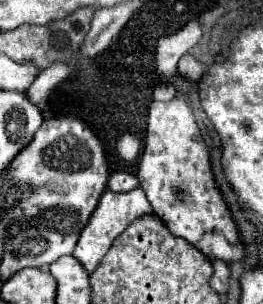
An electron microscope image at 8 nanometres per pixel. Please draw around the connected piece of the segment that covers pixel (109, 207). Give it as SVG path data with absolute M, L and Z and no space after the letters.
M138 187L130 193L112 193L112 191L106 191L96 207L96 211L92 213L90 217L90 223L86 225L86 229L82 231L80 235L80 241L74 249L74 257L80 261L80 265L92 273L98 265L100 265L100 259L108 253L108 247L112 245L112 239L116 239L116 235L120 235L120 231L124 231L124 227L128 227L134 219L146 215L146 213L152 213L152 207L148 205L148 199L144 195L144 191Z

